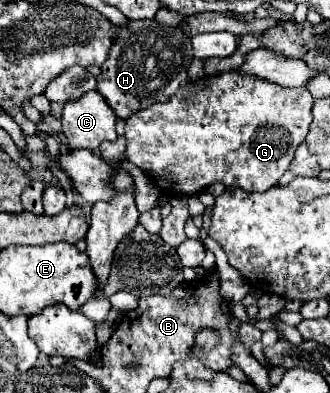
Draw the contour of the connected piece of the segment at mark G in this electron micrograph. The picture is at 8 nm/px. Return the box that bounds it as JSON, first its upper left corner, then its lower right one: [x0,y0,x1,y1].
[126,71,314,195]

